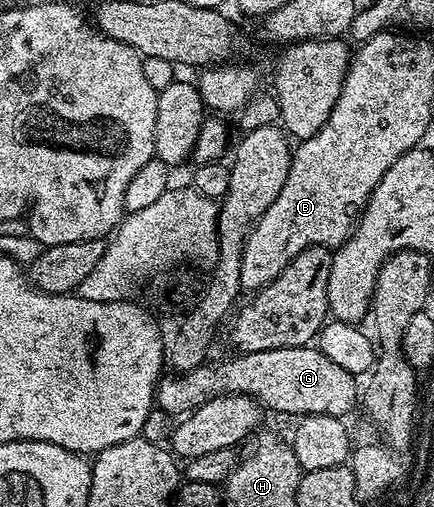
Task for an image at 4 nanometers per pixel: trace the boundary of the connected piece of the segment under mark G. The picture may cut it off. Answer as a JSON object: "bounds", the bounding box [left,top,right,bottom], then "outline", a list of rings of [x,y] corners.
{"bounds":[154,345,358,418],"outline":[[[315,345],[294,348],[274,348],[266,352],[250,352],[232,356],[229,362],[217,366],[205,364],[179,376],[161,377],[154,399],[168,414],[183,416],[197,410],[203,402],[223,394],[245,394],[259,402],[265,411],[277,410],[280,414],[325,414],[344,418],[347,410],[358,402],[357,379],[346,368],[334,364]]]}

